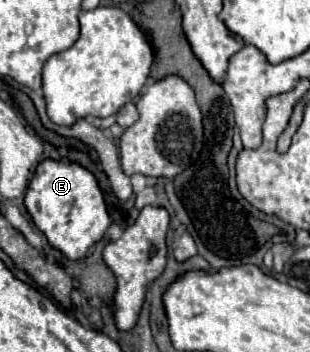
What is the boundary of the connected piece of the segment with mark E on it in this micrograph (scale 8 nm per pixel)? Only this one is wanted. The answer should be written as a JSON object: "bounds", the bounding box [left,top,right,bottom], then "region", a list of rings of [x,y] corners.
{"bounds":[25,160,111,260],"region":[[[43,160],[25,192],[25,208],[33,224],[47,236],[49,244],[67,260],[83,260],[111,224],[107,206],[95,176],[79,164]]]}

